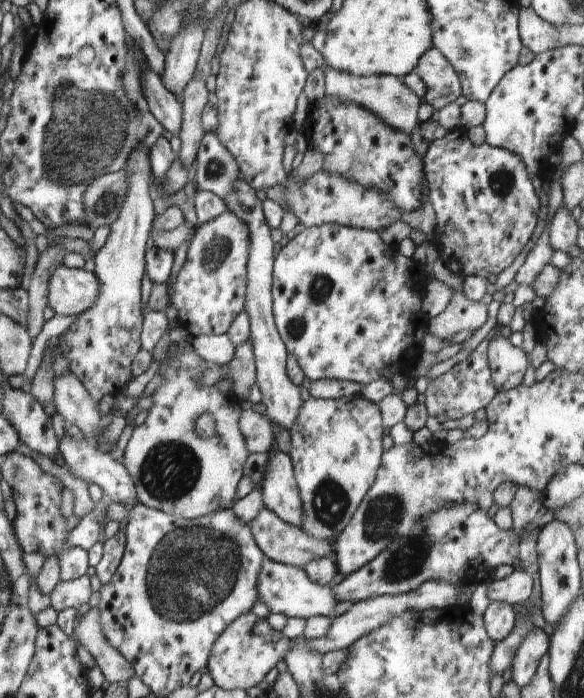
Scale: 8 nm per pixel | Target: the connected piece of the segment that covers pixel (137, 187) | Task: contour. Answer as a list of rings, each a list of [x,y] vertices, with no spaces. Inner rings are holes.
[[[144,142],[138,144],[131,152],[124,166],[127,172],[127,195],[118,213],[118,218],[111,224],[107,241],[93,256],[95,268],[93,273],[99,282],[99,297],[95,303],[80,313],[76,321],[60,336],[61,348],[69,362],[69,370],[87,388],[90,398],[98,403],[103,396],[124,393],[131,375],[132,360],[141,349],[141,330],[143,327],[142,298],[140,297],[141,280],[144,278],[145,252],[151,244],[154,208],[149,193],[153,178],[149,161],[149,148]]]

